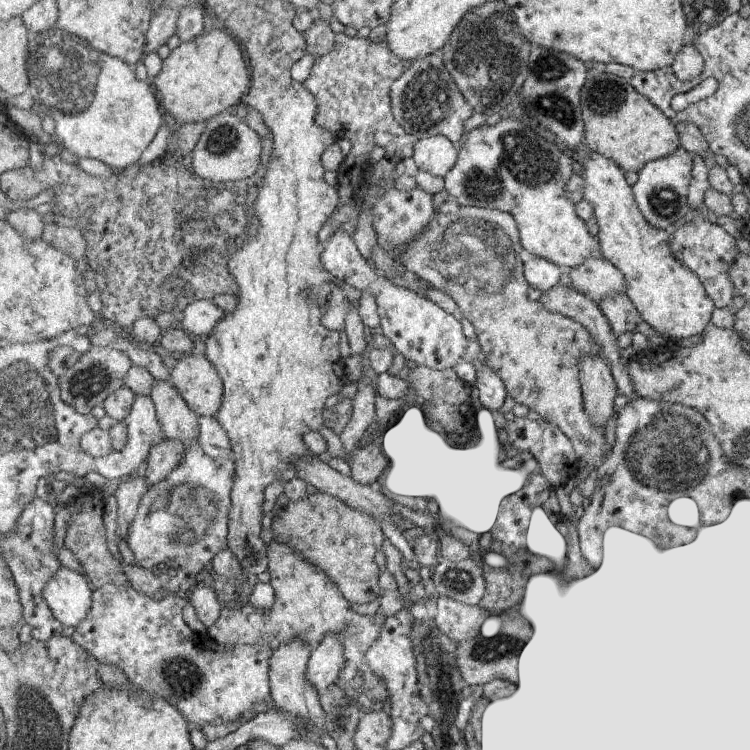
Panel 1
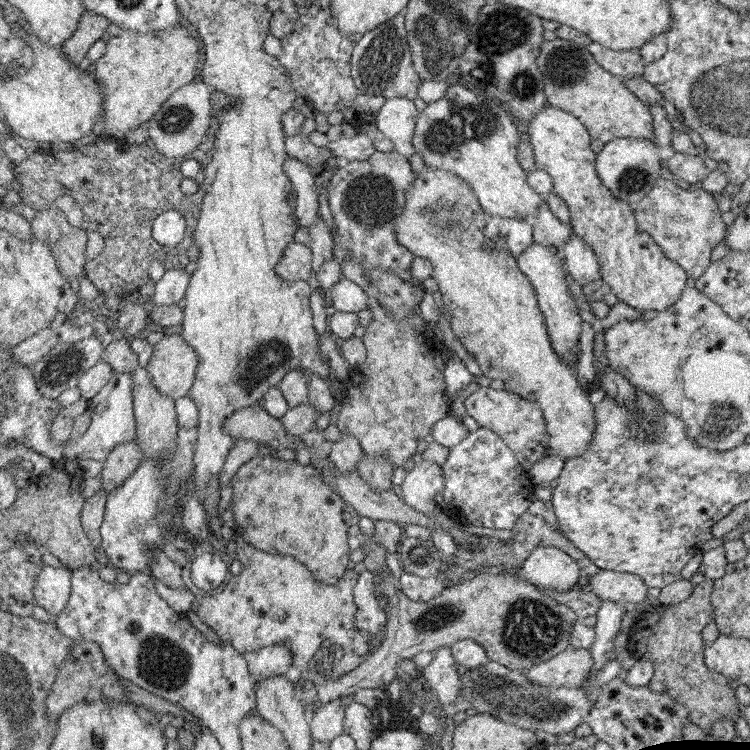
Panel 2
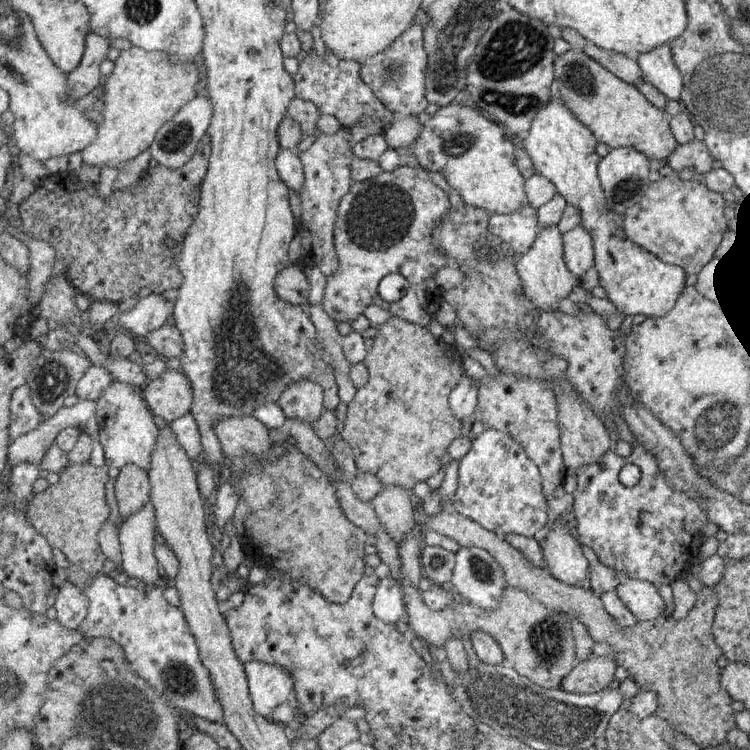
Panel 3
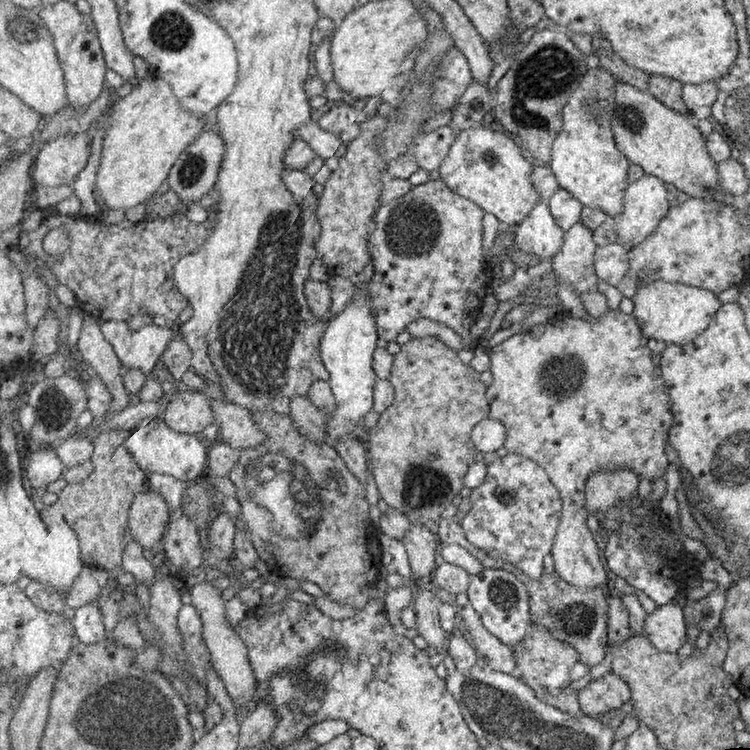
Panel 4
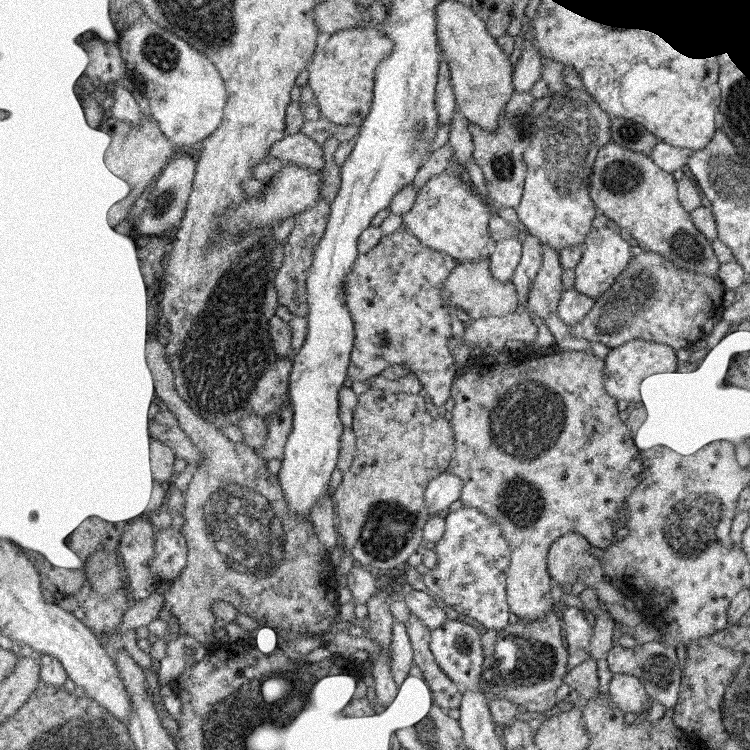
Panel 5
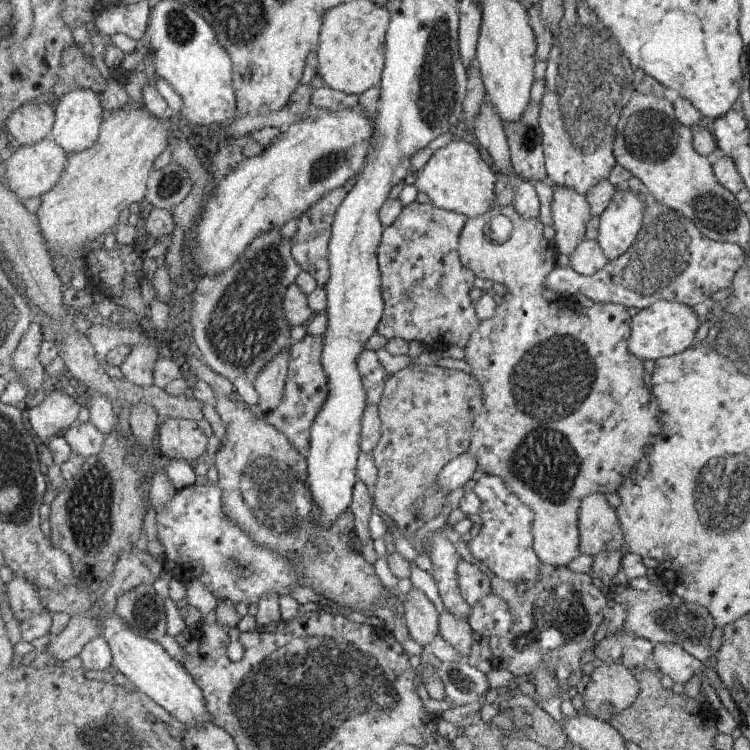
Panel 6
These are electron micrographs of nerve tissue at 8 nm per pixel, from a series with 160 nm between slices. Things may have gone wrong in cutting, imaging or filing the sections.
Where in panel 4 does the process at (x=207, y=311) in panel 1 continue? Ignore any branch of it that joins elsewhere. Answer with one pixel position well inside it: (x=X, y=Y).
(x=140, y=350)

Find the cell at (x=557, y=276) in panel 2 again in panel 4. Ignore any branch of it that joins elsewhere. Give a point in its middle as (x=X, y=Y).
(x=576, y=264)

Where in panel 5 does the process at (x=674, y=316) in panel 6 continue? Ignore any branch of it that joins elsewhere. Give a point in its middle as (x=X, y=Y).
(x=640, y=370)

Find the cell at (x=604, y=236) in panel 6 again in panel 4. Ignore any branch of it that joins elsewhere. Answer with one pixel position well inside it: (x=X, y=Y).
(x=648, y=201)

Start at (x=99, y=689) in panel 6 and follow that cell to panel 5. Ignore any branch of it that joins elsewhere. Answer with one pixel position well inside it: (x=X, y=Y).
(x=60, y=747)

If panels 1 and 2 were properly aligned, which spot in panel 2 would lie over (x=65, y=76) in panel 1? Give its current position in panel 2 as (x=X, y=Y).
(x=15, y=55)

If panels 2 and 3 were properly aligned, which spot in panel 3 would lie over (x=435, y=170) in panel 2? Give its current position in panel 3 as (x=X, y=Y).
(x=445, y=183)

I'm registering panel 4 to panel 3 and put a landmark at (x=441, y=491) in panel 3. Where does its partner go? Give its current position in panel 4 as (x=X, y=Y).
(x=462, y=507)

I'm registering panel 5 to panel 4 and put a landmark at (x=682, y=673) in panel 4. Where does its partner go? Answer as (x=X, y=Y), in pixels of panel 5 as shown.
(x=636, y=725)

